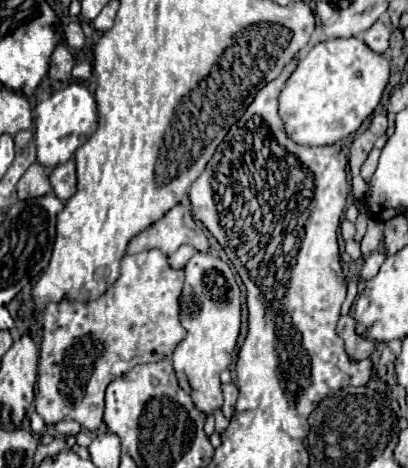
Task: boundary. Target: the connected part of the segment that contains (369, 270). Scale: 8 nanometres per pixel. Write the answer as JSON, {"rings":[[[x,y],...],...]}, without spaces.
{"rings":[[[372,252],[368,258],[364,258],[362,272],[360,272],[360,278],[362,278],[362,280],[368,280],[368,278],[372,278],[372,276],[378,272],[380,264],[384,262],[384,258],[386,258],[386,254],[378,254],[378,252]]]}

